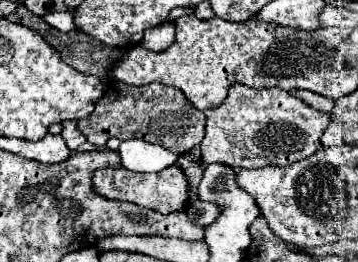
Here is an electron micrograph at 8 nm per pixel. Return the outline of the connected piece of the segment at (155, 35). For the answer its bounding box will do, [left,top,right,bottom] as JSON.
[139,22,175,50]

